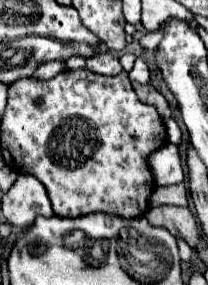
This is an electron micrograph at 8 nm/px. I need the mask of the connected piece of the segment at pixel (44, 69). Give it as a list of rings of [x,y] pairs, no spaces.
[[[50,60],[46,64],[40,64],[38,70],[34,72],[34,78],[40,78],[40,80],[50,80],[54,78],[56,74],[60,74],[62,70],[66,70],[64,64],[58,64],[58,60]]]

